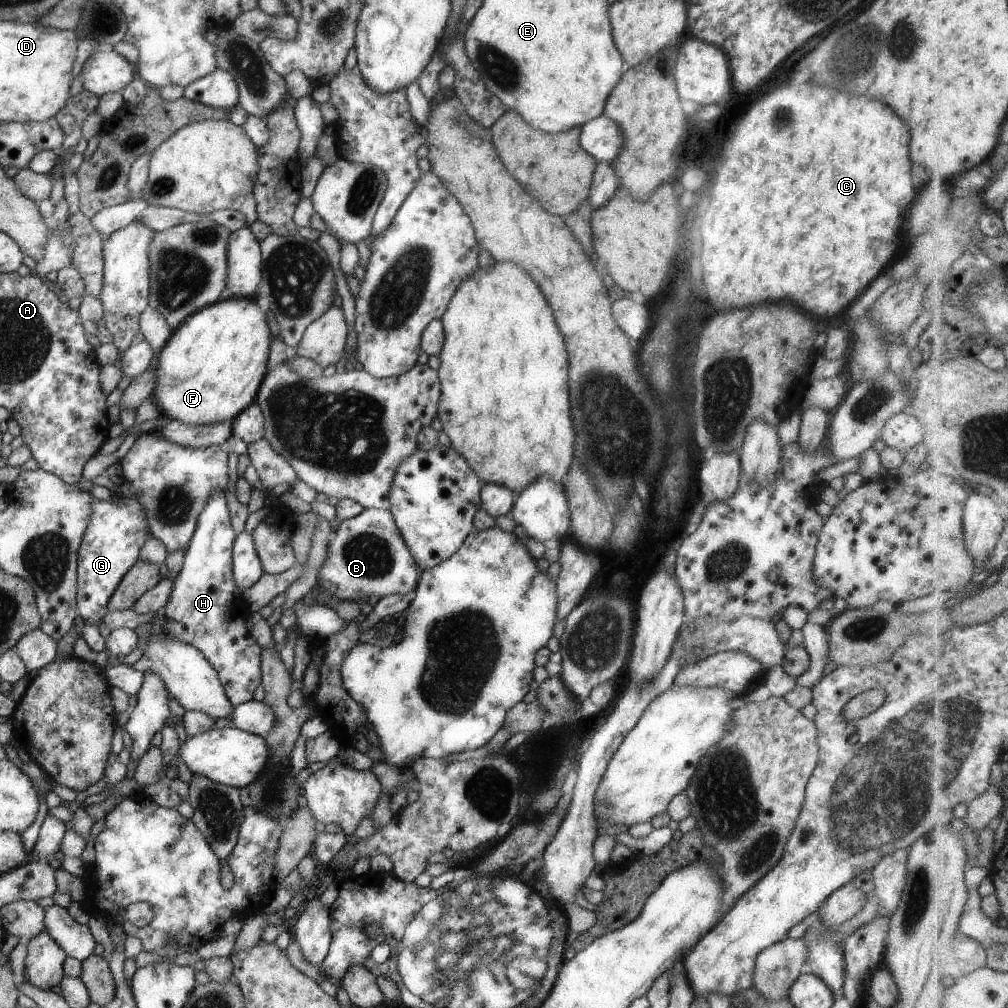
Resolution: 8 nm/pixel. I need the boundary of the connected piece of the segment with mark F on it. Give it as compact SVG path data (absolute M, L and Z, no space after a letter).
M219 298L190 314L162 344L158 352L157 366L153 369L155 386L151 398L159 410L162 420L171 419L189 426L217 424L232 420L251 401L265 376L265 365L269 355L271 333L267 326L266 313L260 310L256 298Z

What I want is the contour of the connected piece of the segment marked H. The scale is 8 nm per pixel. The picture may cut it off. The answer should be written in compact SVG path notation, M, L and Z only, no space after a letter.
M221 490L211 492L197 517L177 576L172 581L160 579L130 607L136 614L163 610L165 623L157 627L158 631L205 654L233 707L251 700L253 691L261 684L261 649L247 630L250 611L243 600L242 591L233 582L231 561L234 538L225 494Z

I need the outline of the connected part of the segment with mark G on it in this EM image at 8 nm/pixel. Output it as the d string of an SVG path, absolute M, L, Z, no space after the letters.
M135 496L123 497L117 504L93 497L89 524L81 538L76 560L76 611L79 618L83 619L83 626L78 634L90 650L101 652L106 648L105 640L99 635L97 622L106 614L107 600L123 574L138 559L139 550L149 537L145 508Z

